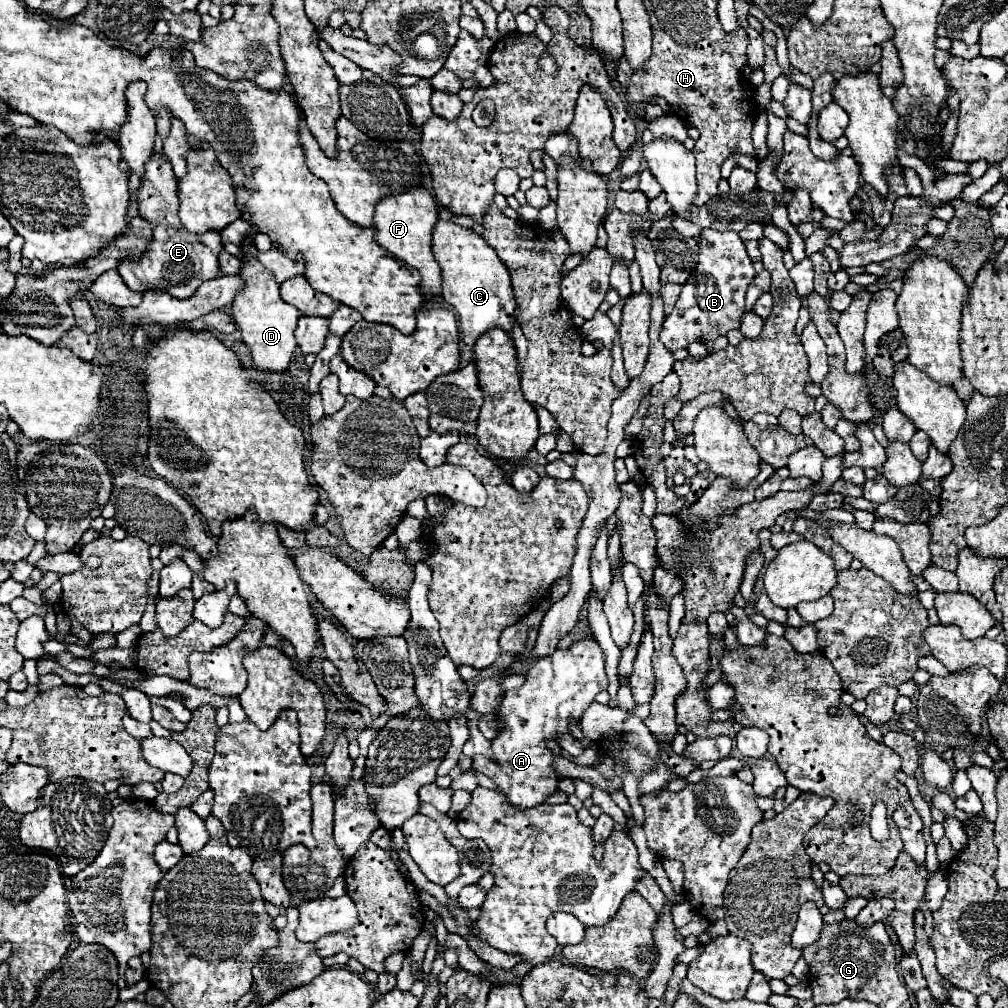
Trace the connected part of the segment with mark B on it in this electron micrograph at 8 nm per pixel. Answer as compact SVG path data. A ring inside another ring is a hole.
M704 229L698 237L698 247L696 269L682 285L672 313L662 323L660 341L670 351L686 349L694 341L708 343L726 335L730 329L738 329L744 313L744 295L756 275L746 247L734 231L720 233L716 229Z

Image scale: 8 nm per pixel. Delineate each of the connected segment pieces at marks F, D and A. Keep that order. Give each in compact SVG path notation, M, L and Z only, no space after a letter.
M416 187L412 191L400 193L400 195L388 195L382 197L376 205L374 211L374 229L376 229L376 243L382 245L390 255L394 255L396 259L404 261L406 265L414 267L420 271L422 275L422 283L424 287L428 287L428 297L430 299L438 299L440 293L440 267L436 263L436 259L432 257L432 229L438 221L438 205L434 201L434 197L424 189L424 187Z
M250 237L244 239L242 255L240 255L240 261L242 261L240 277L244 279L244 289L234 297L232 315L238 329L242 331L244 343L252 349L254 365L260 371L284 371L296 349L294 331L296 331L300 311L282 301L278 291L280 285L276 283L274 275L270 275L270 271L266 271L266 267L258 263L256 255L258 251L254 247L254 241Z
M594 637L576 641L566 651L556 649L526 673L526 683L520 689L506 693L496 715L500 733L492 741L496 761L476 755L472 767L488 775L512 805L530 809L544 803L558 785L552 769L552 751L546 747L546 739L556 739L556 735L568 733L568 723L572 719L578 721L594 697L606 687L604 653Z

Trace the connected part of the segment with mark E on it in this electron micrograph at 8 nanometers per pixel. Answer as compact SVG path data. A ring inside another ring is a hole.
M162 153L152 155L146 161L142 183L138 189L138 213L142 219L150 221L154 227L154 239L150 243L150 251L142 255L142 259L122 259L118 265L118 273L122 275L124 283L134 291L164 291L172 297L186 299L194 295L200 283L206 279L214 279L220 275L218 269L218 253L222 251L222 241L218 235L218 245L210 243L204 245L204 235L194 235L182 227L178 219L178 191L176 191L176 177L170 167L170 161L164 159Z

